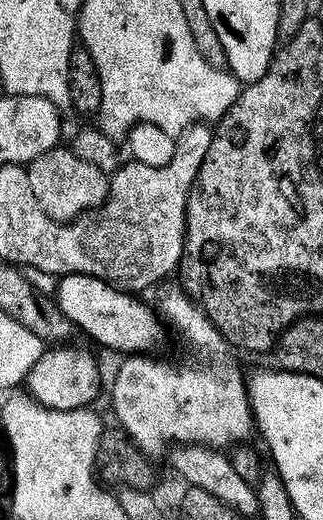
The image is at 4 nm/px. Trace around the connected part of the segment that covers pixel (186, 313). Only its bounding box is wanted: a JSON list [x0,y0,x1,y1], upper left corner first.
[110,287,256,458]

